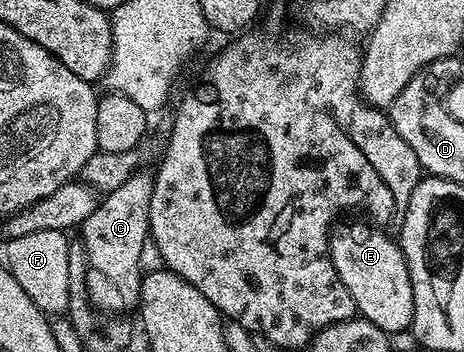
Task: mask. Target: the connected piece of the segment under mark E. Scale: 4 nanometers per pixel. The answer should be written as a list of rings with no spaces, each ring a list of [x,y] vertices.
[[[339,219],[330,228],[330,258],[340,275],[340,283],[348,287],[354,308],[367,321],[380,327],[386,334],[410,329],[414,318],[414,292],[410,268],[402,254],[401,244],[389,232],[369,220]]]

